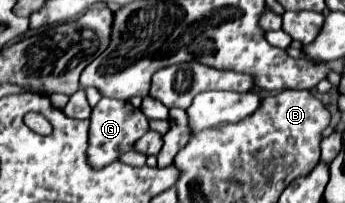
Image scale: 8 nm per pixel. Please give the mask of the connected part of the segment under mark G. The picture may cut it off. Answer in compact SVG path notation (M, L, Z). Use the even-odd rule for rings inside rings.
M104 97L94 109L90 117L90 147L88 147L88 161L92 167L100 169L112 161L116 161L122 153L130 151L132 145L148 131L146 115L132 107L128 101L108 99Z

